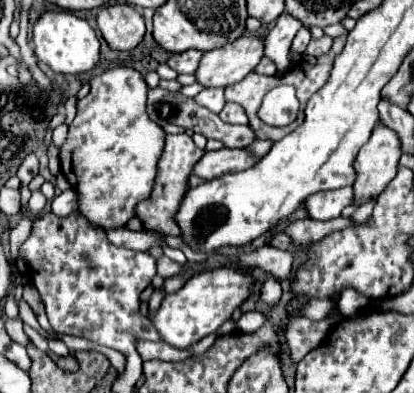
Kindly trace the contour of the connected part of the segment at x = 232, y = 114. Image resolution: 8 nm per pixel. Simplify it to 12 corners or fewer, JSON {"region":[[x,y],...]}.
{"region":[[226,103],[220,119],[232,125],[248,125],[246,111],[238,103]]}

